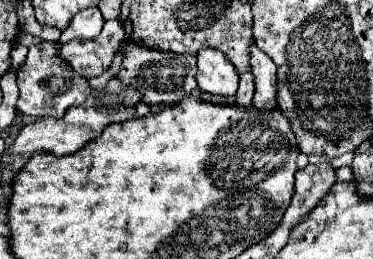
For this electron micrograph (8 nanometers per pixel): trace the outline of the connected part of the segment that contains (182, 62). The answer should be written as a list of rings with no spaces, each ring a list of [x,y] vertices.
[[[128,41],[122,47],[122,65],[120,65],[118,79],[122,85],[136,89],[142,97],[142,103],[146,103],[146,105],[158,105],[158,103],[174,105],[198,87],[198,83],[196,83],[196,57],[186,55],[186,53],[154,51],[154,49],[146,49],[142,45]]]

